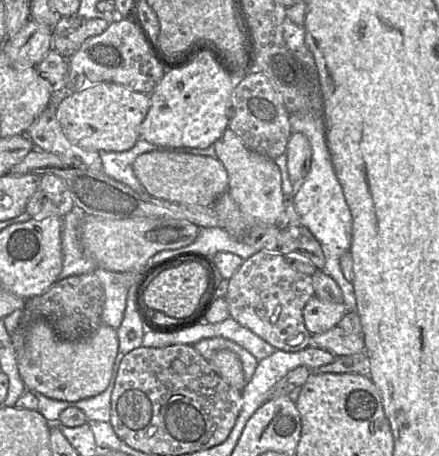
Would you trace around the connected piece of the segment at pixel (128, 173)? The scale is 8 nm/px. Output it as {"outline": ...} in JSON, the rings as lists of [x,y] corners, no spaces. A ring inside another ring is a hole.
{"outline":[[[139,138],[135,146],[128,151],[110,152],[101,150],[98,152],[106,175],[129,186],[137,193],[147,193],[133,171],[136,158],[141,154],[152,151],[173,152],[175,148],[179,147],[155,145]]]}

